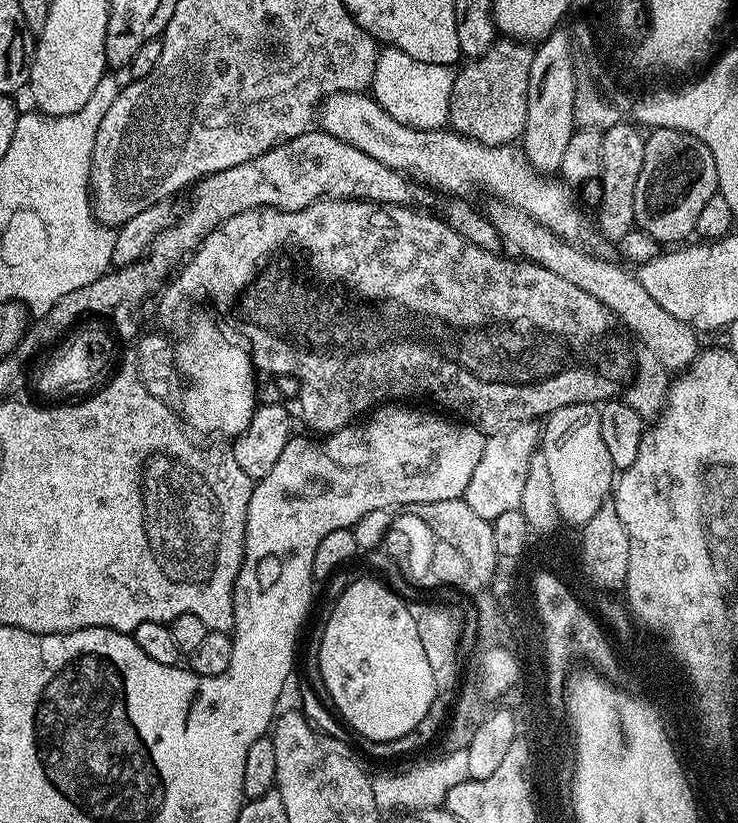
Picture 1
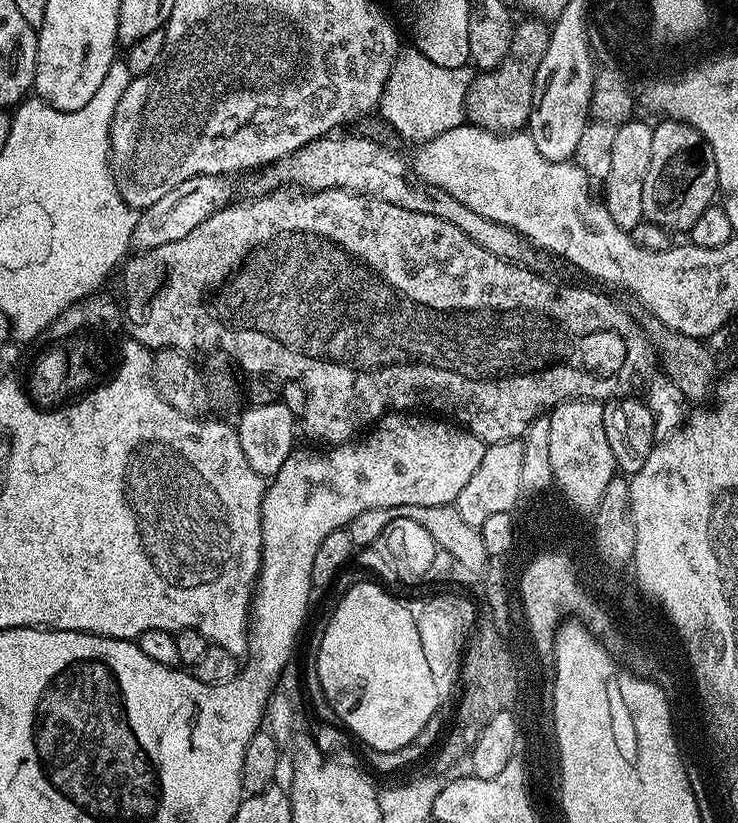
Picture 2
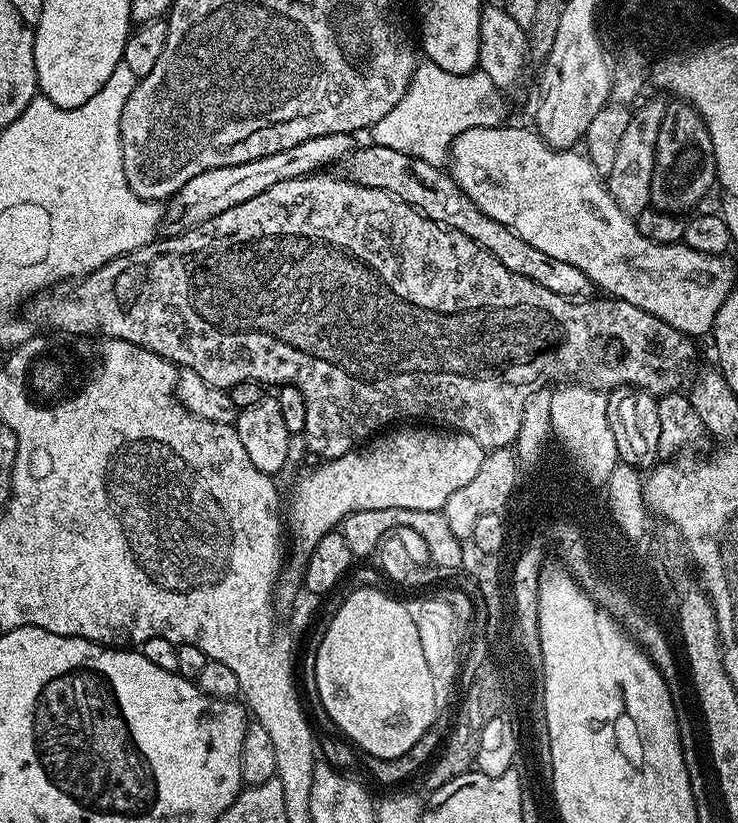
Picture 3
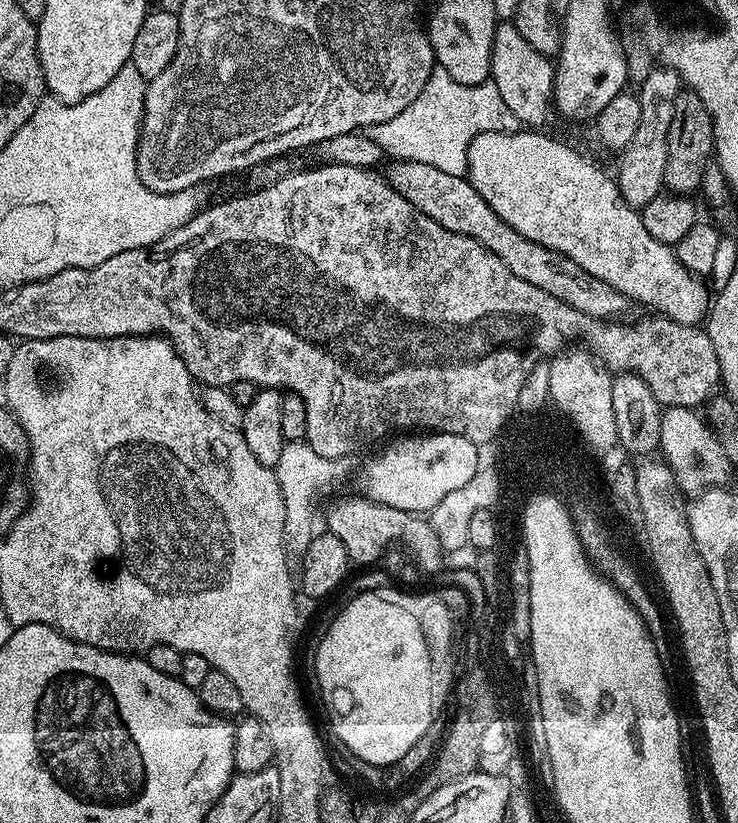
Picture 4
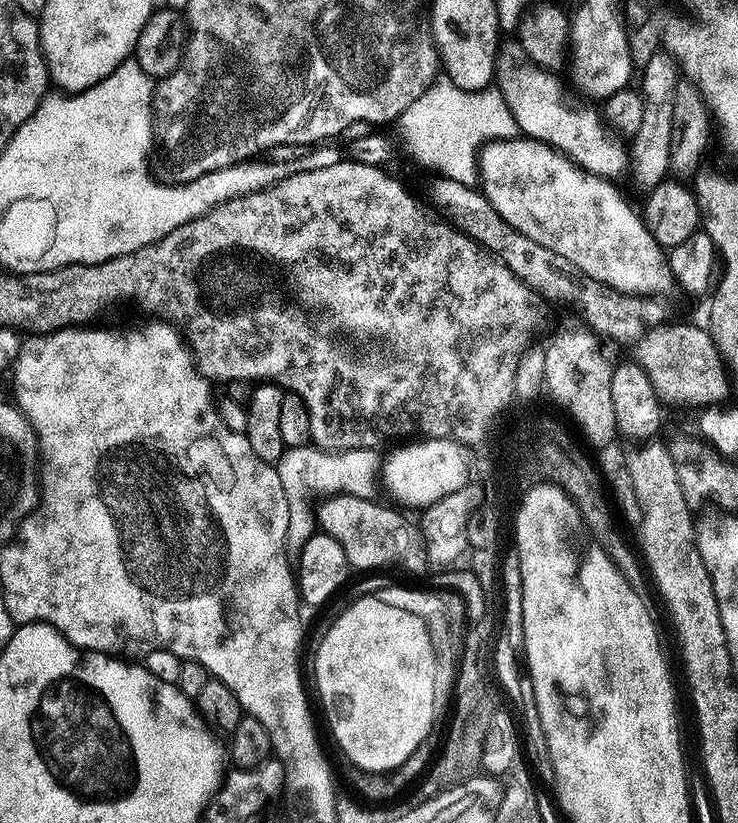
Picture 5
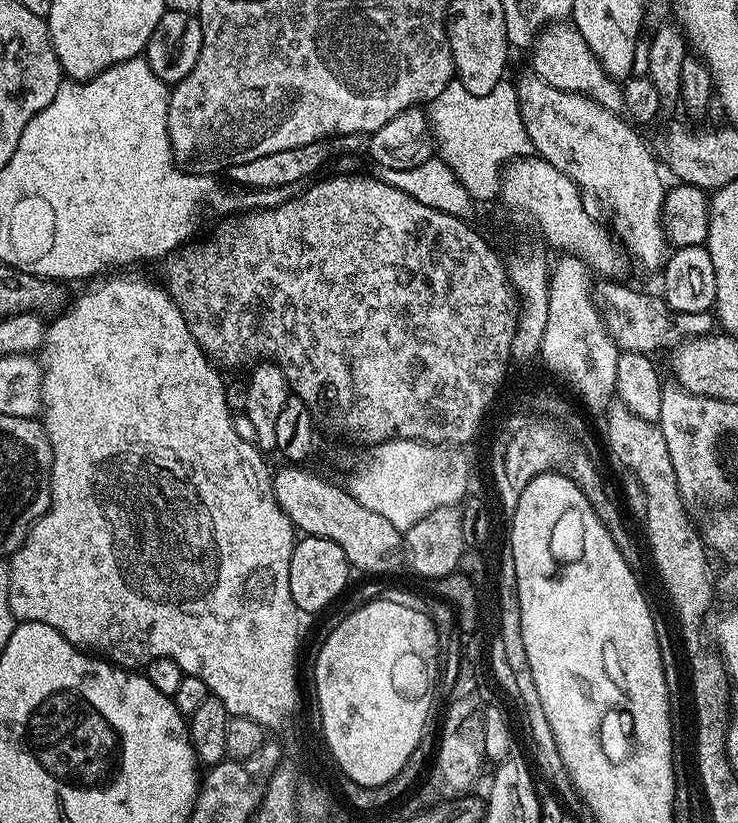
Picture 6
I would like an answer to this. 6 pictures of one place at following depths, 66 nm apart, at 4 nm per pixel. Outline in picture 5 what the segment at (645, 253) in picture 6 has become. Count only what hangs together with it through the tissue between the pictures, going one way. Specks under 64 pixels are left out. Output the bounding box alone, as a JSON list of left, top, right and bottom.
[495,46,630,178]

